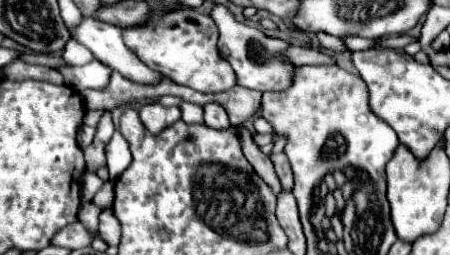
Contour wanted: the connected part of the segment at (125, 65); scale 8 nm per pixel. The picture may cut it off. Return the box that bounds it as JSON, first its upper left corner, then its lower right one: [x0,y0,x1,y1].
[71,18,161,84]

